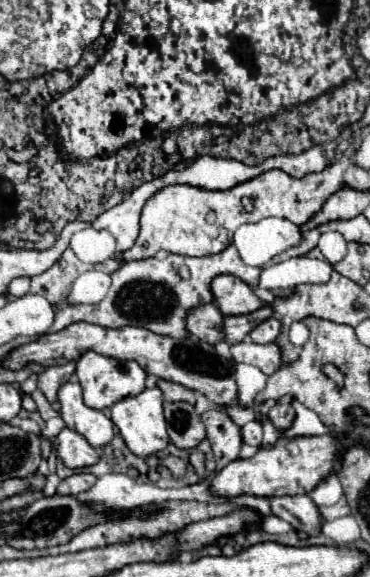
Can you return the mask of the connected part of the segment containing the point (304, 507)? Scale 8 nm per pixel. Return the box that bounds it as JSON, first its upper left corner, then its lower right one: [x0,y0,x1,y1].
[270,495,320,535]

